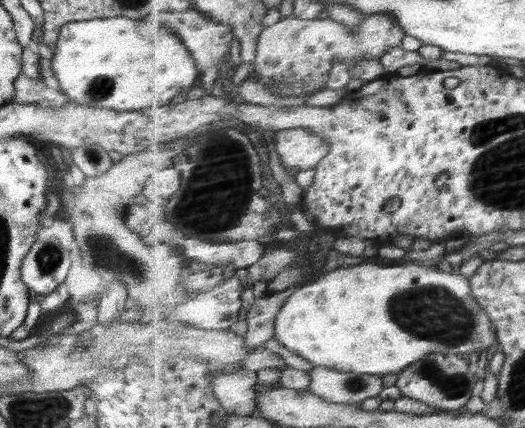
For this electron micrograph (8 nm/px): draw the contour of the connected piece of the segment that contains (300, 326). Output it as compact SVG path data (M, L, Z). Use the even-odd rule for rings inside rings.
M364 262L355 266L348 266L347 268L338 268L332 270L327 274L319 277L318 279L307 282L306 285L297 286L297 290L290 296L282 312L278 314L276 320L276 333L275 337L288 349L299 354L314 366L328 366L340 371L359 373L382 374L387 373L401 373L406 367L410 367L416 361L423 360L427 355L433 353L453 353L466 356L467 358L472 355L480 355L487 349L498 348L498 335L495 331L495 325L490 317L490 314L484 310L482 304L479 303L474 294L471 284L471 278L465 277L453 271L447 273L441 271L436 266L426 266L421 263L392 263L391 266L385 266L378 262Z

